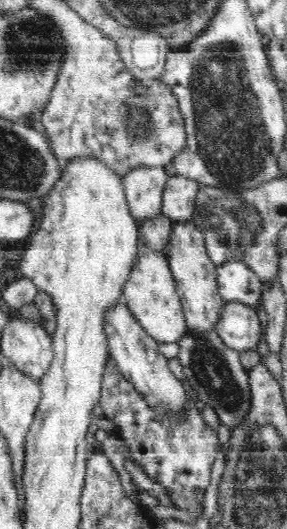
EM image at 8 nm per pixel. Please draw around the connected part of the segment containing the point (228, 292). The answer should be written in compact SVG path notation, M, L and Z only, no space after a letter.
M227 261L226 265L216 267L216 272L218 292L225 302L243 303L252 309L259 309L263 281L256 273L240 261Z

